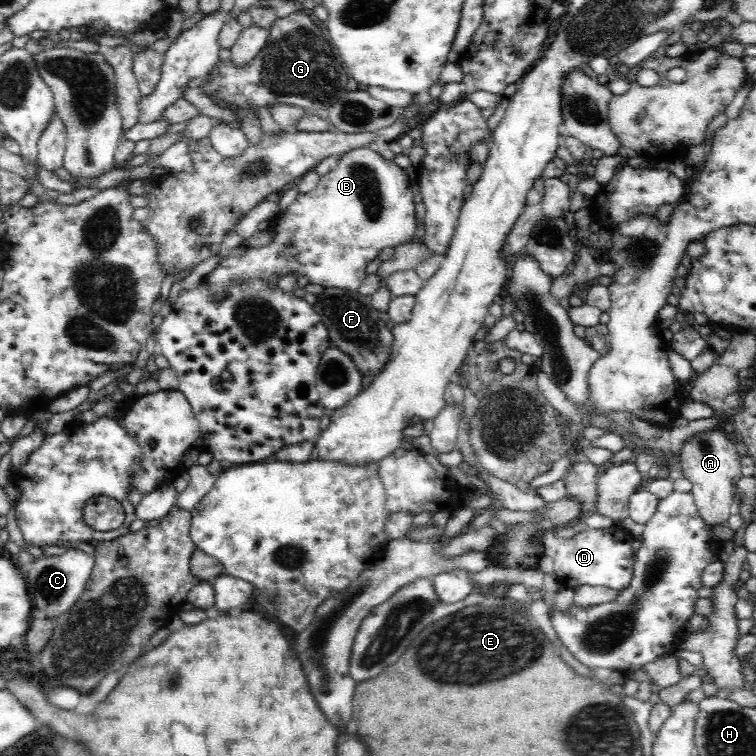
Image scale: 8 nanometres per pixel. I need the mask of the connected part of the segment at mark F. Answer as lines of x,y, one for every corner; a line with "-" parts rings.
325,288
321,294
316,295
314,310
329,332
329,342
346,353
358,367
360,375
375,375
389,361
391,346
393,345
393,332
386,327
386,323
378,317
379,311
372,307
371,296
363,296
359,291

